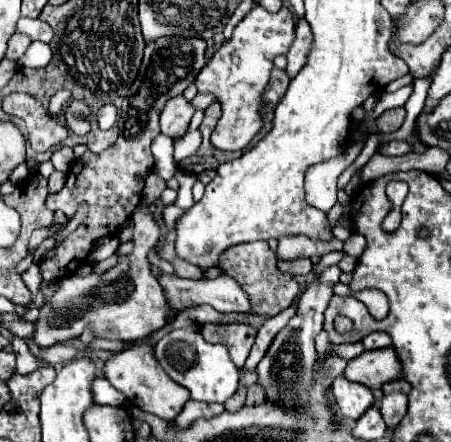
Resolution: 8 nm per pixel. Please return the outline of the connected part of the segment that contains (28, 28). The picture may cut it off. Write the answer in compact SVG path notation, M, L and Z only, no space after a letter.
M22 17L18 21L18 31L22 31L24 35L28 35L32 41L42 41L44 43L50 43L52 39L52 29L40 21L40 19L28 19L28 17Z

